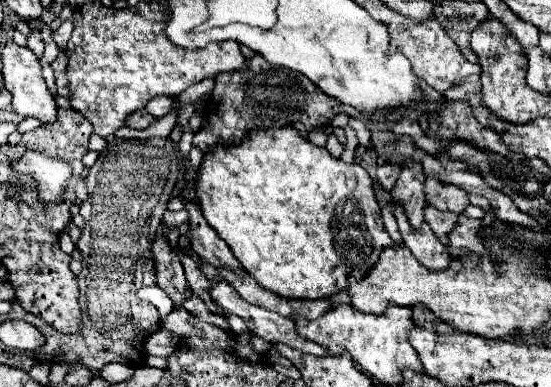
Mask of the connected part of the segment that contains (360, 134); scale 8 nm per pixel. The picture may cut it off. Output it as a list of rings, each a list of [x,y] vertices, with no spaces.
[[[348,115],[348,125],[356,131],[356,137],[358,137],[358,143],[360,145],[370,145],[370,131],[366,129],[366,125],[360,119]]]

